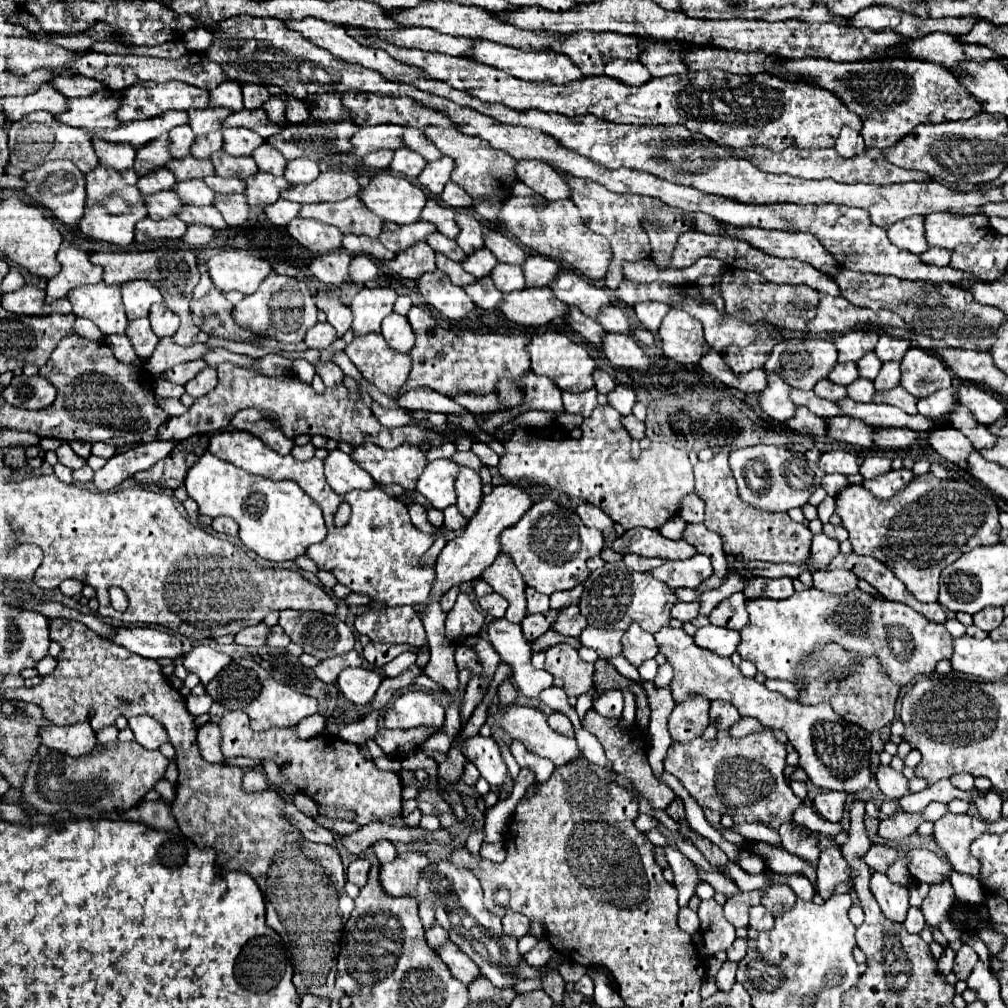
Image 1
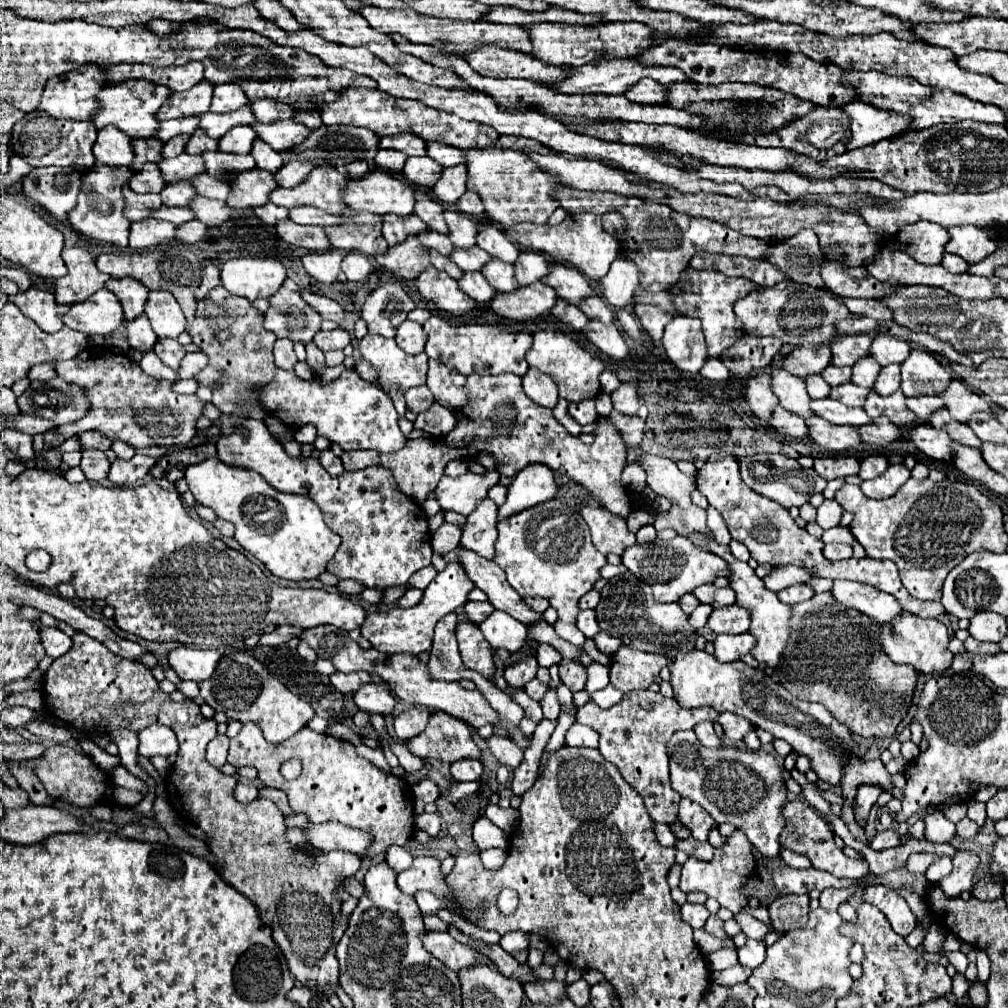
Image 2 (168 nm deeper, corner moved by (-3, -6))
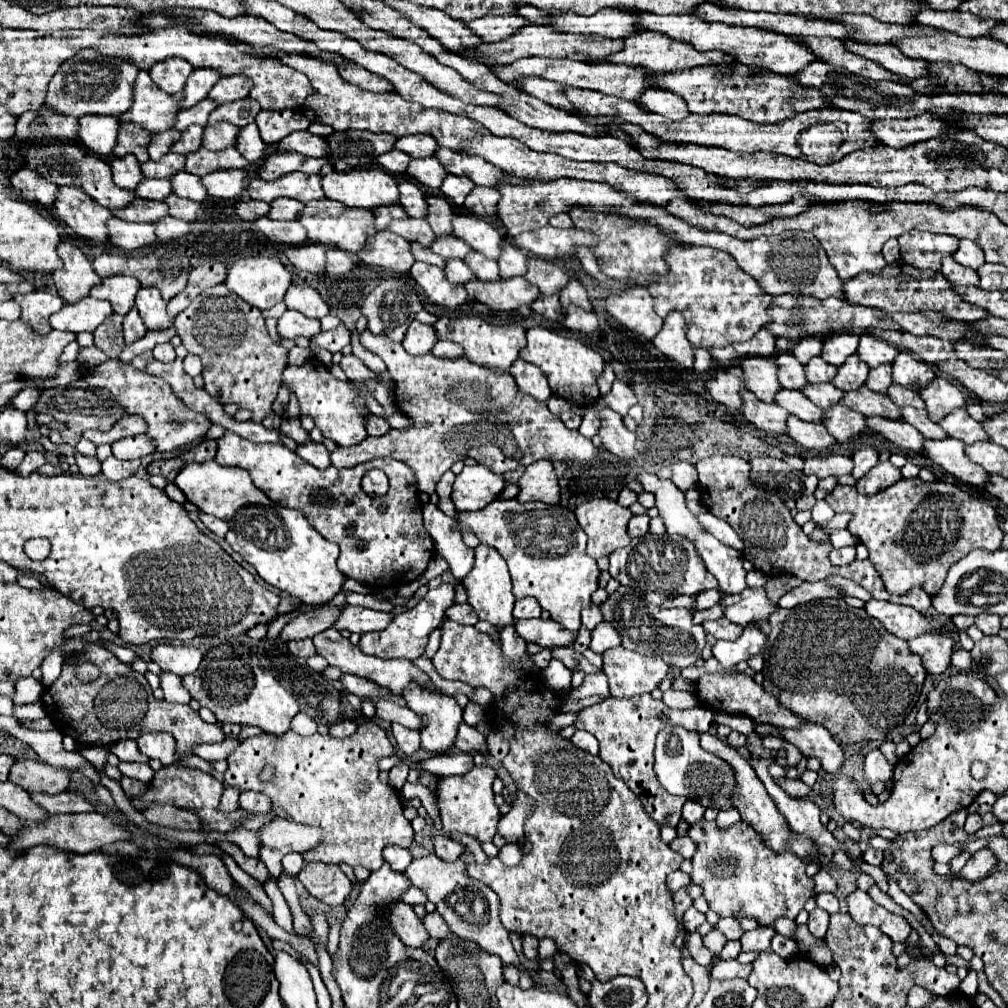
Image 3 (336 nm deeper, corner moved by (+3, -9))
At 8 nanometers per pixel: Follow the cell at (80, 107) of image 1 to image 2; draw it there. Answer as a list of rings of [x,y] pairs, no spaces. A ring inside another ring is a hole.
[[[145,80],[121,82],[121,86],[107,86],[97,94],[99,110],[91,116],[91,122],[97,130],[101,130],[105,126],[115,126],[131,138],[151,138],[159,126],[159,122],[153,118],[153,114],[159,110],[161,102],[165,102],[165,98],[169,94],[171,94],[169,88],[149,84]]]

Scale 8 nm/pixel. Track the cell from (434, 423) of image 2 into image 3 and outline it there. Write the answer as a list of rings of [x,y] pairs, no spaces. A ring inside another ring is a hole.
[[[383,407],[383,415],[385,415],[385,421],[393,427],[393,429],[405,429],[405,427],[409,427],[411,425],[411,421],[409,419],[405,419],[399,411],[397,411],[397,407]]]

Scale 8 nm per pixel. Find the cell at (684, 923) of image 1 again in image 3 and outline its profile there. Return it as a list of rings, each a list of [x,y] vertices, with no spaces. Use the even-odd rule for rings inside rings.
[[[689,907],[689,909],[685,911],[685,915],[683,915],[683,927],[685,927],[685,931],[689,931],[689,933],[693,933],[703,921],[705,921],[705,915],[703,915],[701,911],[697,911],[695,907]]]

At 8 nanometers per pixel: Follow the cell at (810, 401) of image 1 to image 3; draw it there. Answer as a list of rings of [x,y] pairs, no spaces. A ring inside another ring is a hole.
[[[747,357],[747,361],[741,361],[739,367],[743,369],[741,379],[745,387],[761,401],[773,401],[775,393],[781,389],[775,361],[771,357]]]

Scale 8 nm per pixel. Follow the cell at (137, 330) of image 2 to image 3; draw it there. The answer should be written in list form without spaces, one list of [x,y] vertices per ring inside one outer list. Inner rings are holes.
[[[135,307],[123,319],[123,333],[125,333],[125,343],[135,343],[141,337],[145,337],[145,333],[147,333],[147,327]]]

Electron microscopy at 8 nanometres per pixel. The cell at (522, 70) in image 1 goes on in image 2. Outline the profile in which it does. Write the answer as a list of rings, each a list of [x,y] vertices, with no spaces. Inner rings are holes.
[[[615,58],[615,60],[599,60],[599,62],[589,62],[583,66],[567,66],[565,68],[565,78],[549,84],[549,88],[559,90],[561,94],[623,94],[633,82],[641,78],[653,78],[661,82],[663,86],[669,86],[673,82],[685,82],[685,74],[677,68],[665,68],[665,66],[641,66],[639,62],[633,62],[629,58]]]

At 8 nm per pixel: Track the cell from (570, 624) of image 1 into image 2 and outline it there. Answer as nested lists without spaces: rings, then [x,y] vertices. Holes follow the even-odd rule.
[[[583,610],[577,616],[577,628],[585,634],[585,638],[595,638],[599,632],[597,620],[595,620],[595,612],[593,610]]]

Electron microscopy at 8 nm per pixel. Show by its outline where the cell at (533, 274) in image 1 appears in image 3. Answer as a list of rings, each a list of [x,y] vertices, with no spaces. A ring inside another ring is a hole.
[[[503,241],[501,255],[499,255],[497,263],[499,263],[499,275],[501,275],[501,279],[523,275],[527,271],[527,255],[521,253],[521,249],[517,249],[509,241]]]

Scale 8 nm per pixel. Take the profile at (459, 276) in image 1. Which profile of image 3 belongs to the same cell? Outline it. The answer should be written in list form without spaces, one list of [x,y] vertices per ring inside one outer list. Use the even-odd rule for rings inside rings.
[[[411,243],[411,253],[413,253],[415,261],[423,261],[423,263],[429,263],[429,265],[437,265],[441,269],[445,267],[445,259],[439,257],[439,255],[435,255],[435,253],[431,253],[429,247],[423,247],[419,243]]]

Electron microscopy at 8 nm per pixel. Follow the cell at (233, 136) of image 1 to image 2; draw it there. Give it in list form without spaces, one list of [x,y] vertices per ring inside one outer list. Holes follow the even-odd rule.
[[[237,126],[225,138],[219,140],[219,150],[229,154],[249,154],[253,148],[257,134],[253,134],[251,126]]]

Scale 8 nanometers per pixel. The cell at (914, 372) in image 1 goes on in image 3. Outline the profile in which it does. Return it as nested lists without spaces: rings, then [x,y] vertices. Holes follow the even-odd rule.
[[[901,351],[893,361],[893,383],[897,385],[919,391],[933,377],[935,377],[933,369],[927,363],[913,359],[913,355],[907,351]]]

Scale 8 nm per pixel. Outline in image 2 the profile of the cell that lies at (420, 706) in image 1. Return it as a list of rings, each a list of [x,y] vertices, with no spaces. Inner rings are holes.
[[[407,708],[399,716],[395,716],[395,732],[401,742],[421,734],[429,722],[431,712],[429,710],[419,710],[419,708]]]

